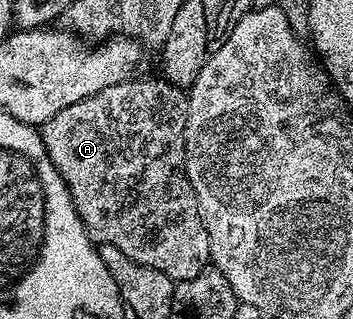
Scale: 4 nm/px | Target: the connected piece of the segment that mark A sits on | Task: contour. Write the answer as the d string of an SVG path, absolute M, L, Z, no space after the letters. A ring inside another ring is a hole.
M164 78L141 79L107 86L99 90L99 94L59 110L55 118L40 125L41 140L94 244L119 246L127 258L151 266L151 270L159 270L175 282L190 280L210 267L211 261L207 230L201 220L195 190L185 173L189 98L186 89L178 88Z

